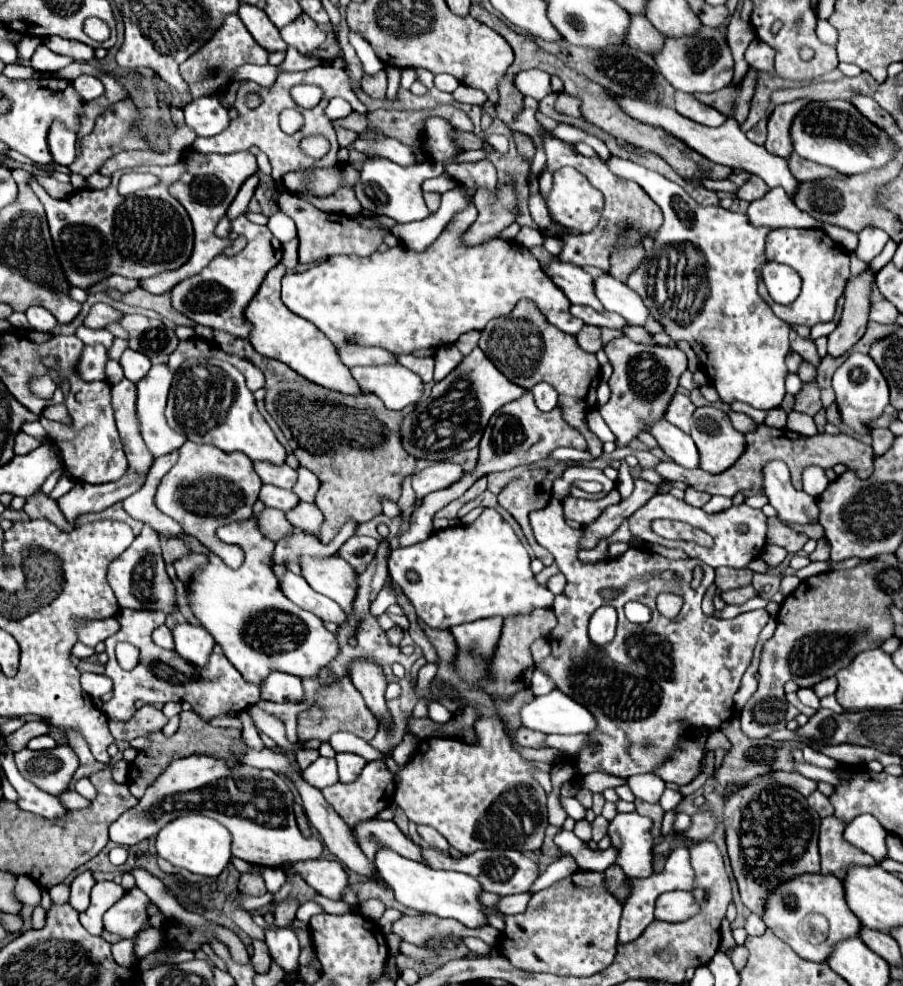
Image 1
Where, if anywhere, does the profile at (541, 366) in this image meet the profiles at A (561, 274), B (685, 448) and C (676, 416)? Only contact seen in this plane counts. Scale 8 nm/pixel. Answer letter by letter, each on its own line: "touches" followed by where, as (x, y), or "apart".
A: apart
B: apart
C: apart

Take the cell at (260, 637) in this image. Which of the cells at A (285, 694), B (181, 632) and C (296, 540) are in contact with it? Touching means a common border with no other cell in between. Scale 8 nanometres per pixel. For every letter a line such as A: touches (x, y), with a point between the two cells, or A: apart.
A: touches (281, 671)
B: touches (209, 633)
C: touches (272, 553)

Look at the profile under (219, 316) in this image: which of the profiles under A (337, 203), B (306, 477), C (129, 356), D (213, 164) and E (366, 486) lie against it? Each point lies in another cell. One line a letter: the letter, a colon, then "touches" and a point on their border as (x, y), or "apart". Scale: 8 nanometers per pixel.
A: apart
B: apart
C: apart
D: touches (196, 273)
E: touches (231, 334)

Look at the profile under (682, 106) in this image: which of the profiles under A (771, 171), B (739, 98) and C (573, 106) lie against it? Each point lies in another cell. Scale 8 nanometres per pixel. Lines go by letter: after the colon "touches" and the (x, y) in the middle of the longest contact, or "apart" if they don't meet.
A: touches (697, 121)
B: touches (709, 105)
C: apart

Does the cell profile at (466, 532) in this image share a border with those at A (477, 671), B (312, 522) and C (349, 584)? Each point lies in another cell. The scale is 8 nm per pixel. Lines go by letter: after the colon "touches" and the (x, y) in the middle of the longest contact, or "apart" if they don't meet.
A: touches (476, 619)
B: apart
C: apart

